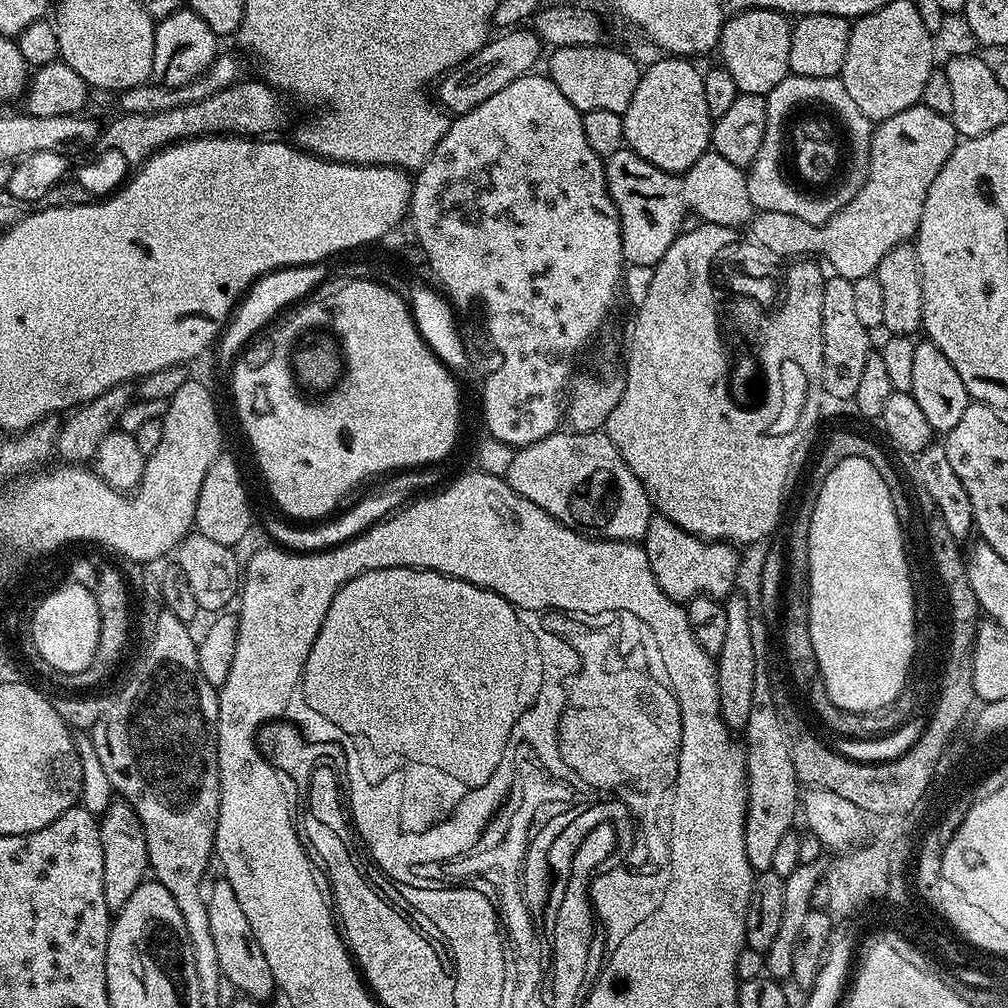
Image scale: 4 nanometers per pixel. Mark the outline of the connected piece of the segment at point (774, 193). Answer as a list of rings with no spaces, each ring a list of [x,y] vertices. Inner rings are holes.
[[[789,74],[786,78],[782,78],[782,82],[778,82],[778,86],[774,86],[774,90],[770,90],[768,92],[768,95],[764,97],[764,105],[766,106],[766,114],[767,114],[766,134],[762,138],[762,146],[758,146],[758,154],[756,155],[756,160],[752,164],[750,171],[747,173],[749,194],[750,194],[750,198],[752,199],[753,209],[756,209],[756,210],[764,209],[766,211],[782,211],[784,214],[790,214],[790,215],[797,216],[798,218],[804,220],[805,224],[809,224],[811,226],[817,226],[817,225],[824,224],[828,220],[828,217],[835,214],[835,212],[839,210],[841,207],[843,207],[844,204],[854,199],[855,195],[858,194],[859,188],[863,185],[864,179],[866,179],[867,177],[868,152],[871,149],[872,134],[873,134],[873,129],[874,129],[873,121],[868,120],[866,118],[866,114],[862,114],[862,110],[858,110],[858,105],[856,105],[856,103],[850,99],[850,93],[847,92],[846,86],[844,85],[844,83],[842,83],[841,80],[839,80],[835,76],[831,76],[830,78],[806,78],[805,76],[794,76],[794,75]],[[810,98],[811,100],[828,100],[830,104],[834,106],[834,110],[838,112],[839,117],[841,117],[843,121],[845,122],[845,134],[848,136],[849,145],[854,146],[851,149],[851,164],[848,167],[848,172],[845,173],[845,175],[843,176],[842,183],[840,184],[842,185],[841,188],[833,187],[831,189],[831,191],[833,190],[833,192],[830,193],[829,196],[825,198],[825,200],[823,200],[823,198],[820,197],[820,194],[809,194],[807,191],[801,190],[799,187],[797,187],[797,185],[793,183],[791,179],[789,179],[789,177],[786,175],[785,169],[782,167],[782,157],[784,155],[784,146],[783,146],[784,139],[782,138],[782,126],[784,125],[784,119],[786,118],[786,114],[791,110],[791,108],[796,108],[797,106],[799,106],[799,104],[801,104],[802,102],[806,102]]]

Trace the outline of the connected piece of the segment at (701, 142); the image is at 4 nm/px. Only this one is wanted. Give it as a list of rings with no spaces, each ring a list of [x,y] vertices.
[[[669,55],[664,60],[656,60],[649,68],[645,67],[640,74],[638,90],[630,98],[630,106],[622,113],[624,118],[624,143],[634,154],[640,155],[646,162],[653,163],[660,170],[671,173],[684,173],[692,167],[704,152],[709,151],[712,143],[712,126],[714,118],[706,110],[706,93],[702,82],[703,71],[695,68],[688,58]]]

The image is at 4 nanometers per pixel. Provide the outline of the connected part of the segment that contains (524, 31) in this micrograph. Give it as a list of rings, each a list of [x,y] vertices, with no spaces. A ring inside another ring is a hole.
[[[521,26],[519,28],[509,28],[493,35],[487,44],[482,46],[470,58],[466,58],[456,68],[444,73],[435,85],[435,99],[441,109],[449,114],[459,114],[474,110],[486,98],[498,94],[498,90],[503,90],[510,86],[518,78],[529,75],[536,64],[536,59],[540,56],[542,41],[531,27]],[[500,35],[500,36],[496,36]]]

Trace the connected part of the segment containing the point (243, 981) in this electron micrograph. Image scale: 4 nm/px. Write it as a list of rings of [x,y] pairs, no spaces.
[[[223,878],[211,881],[206,892],[208,913],[210,914],[210,934],[214,937],[214,947],[218,953],[220,975],[229,980],[237,993],[247,999],[267,1002],[272,995],[277,995],[276,979],[270,974],[270,966],[266,962],[266,954],[262,954],[262,946],[258,946],[258,938],[254,938],[254,930],[250,930],[250,921],[238,903],[238,894],[234,894],[234,886]]]

